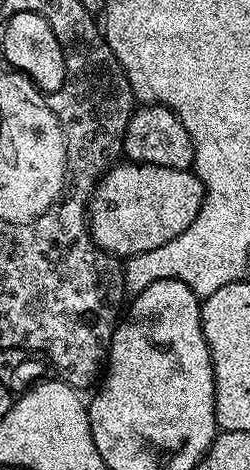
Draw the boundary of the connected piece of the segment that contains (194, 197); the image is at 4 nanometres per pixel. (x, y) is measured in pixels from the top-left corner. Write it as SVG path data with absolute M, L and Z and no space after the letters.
M136 161L116 163L88 203L87 229L96 248L127 259L142 251L154 251L154 247L182 235L194 223L203 202L204 184L192 169L140 165Z

